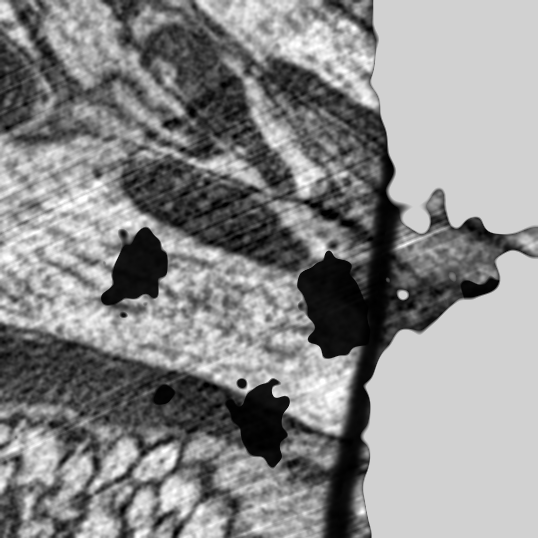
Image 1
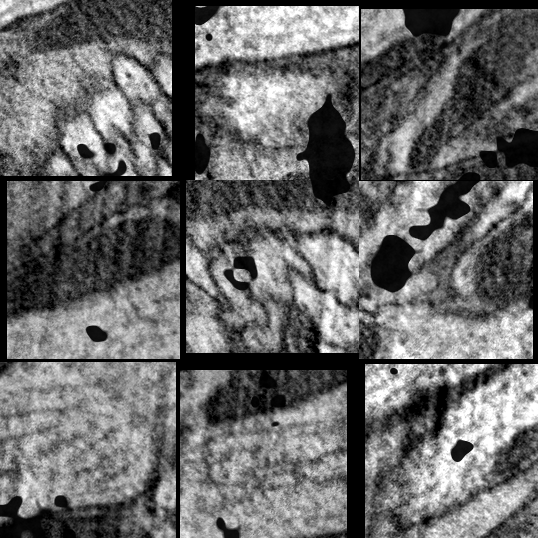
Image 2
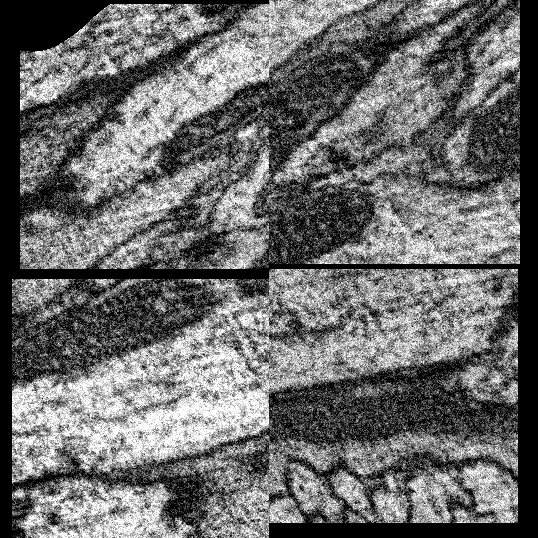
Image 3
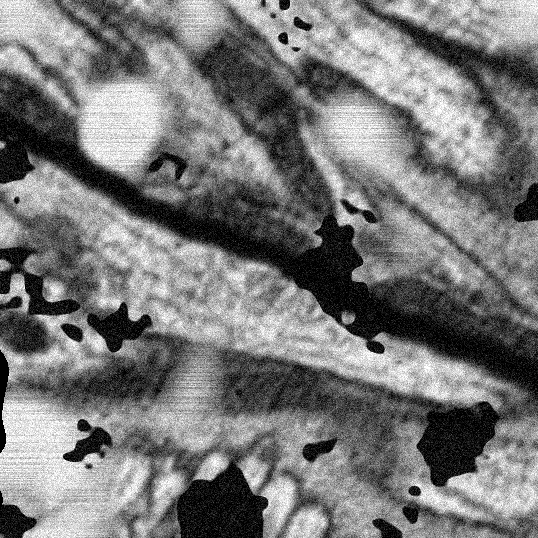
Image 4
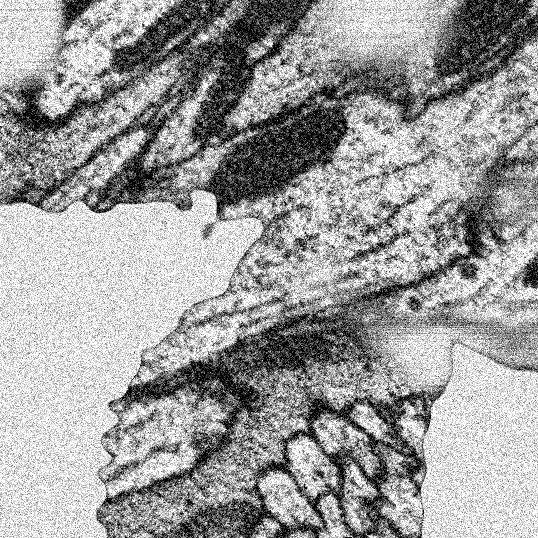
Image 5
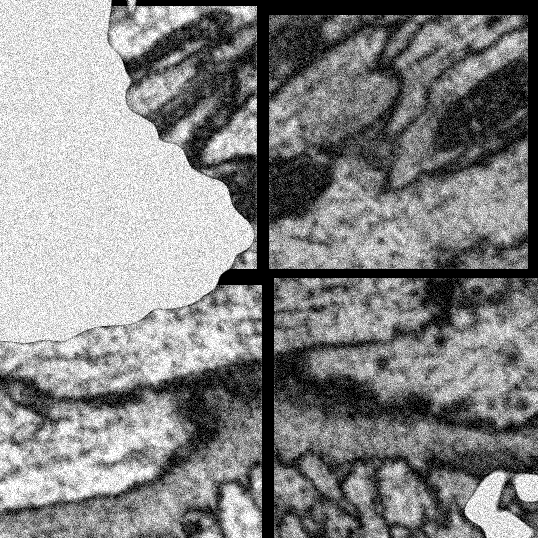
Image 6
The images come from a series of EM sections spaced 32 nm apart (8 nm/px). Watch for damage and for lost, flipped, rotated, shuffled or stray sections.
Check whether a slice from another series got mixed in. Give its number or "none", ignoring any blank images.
none

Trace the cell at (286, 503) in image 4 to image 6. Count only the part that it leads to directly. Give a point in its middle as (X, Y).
(242, 523)

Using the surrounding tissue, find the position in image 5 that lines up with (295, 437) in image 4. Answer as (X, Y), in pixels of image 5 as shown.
(281, 398)

